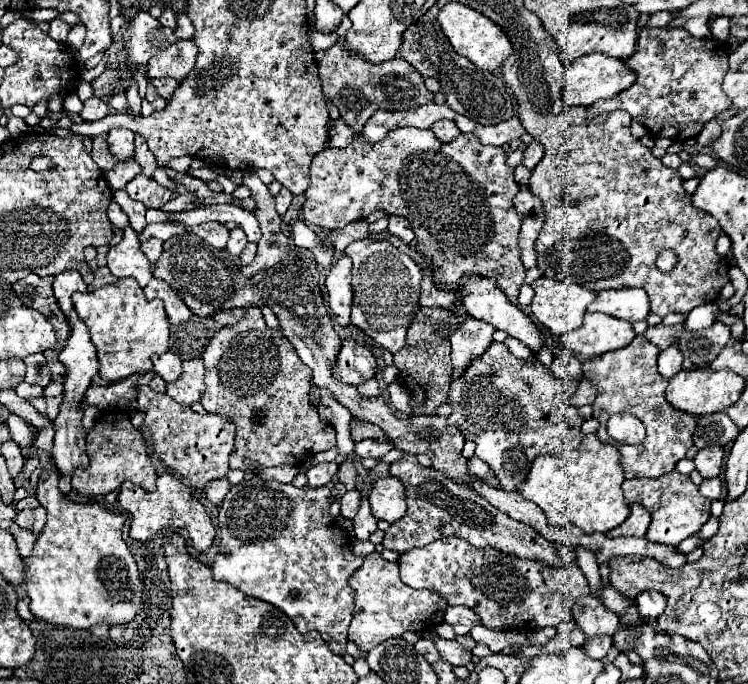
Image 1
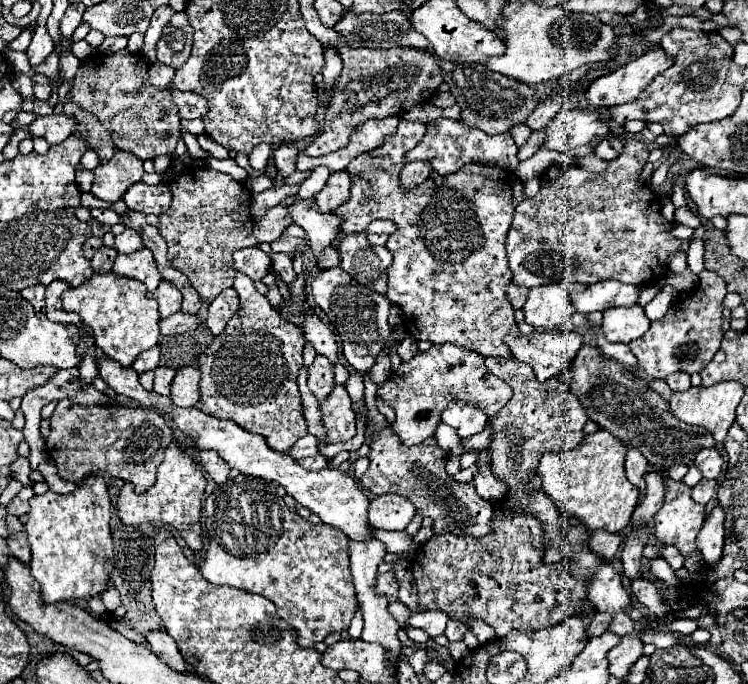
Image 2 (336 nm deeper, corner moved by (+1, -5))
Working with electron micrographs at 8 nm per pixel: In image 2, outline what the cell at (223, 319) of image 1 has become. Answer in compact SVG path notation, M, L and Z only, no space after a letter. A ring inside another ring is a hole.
M183 311L159 321L161 335L179 335L185 331L193 331L197 325L199 325L199 315L187 315Z

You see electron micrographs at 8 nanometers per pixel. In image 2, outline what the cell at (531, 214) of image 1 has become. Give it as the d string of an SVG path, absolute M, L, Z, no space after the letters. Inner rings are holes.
M511 283L509 287L507 287L507 299L511 301L511 305L513 305L513 309L523 309L523 305L525 305L525 301L527 301L527 289L525 287L519 287L519 285L515 285L515 283Z

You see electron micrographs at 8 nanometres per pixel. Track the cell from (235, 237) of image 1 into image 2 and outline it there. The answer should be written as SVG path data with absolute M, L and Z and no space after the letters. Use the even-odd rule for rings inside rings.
M235 275L235 291L241 299L239 311L229 319L225 331L213 339L209 349L199 357L201 371L201 411L217 419L231 419L249 433L263 435L267 445L275 451L287 451L291 445L307 435L307 423L301 411L301 395L297 387L297 375L303 367L303 345L305 337L299 327L285 321L263 297L247 275Z

